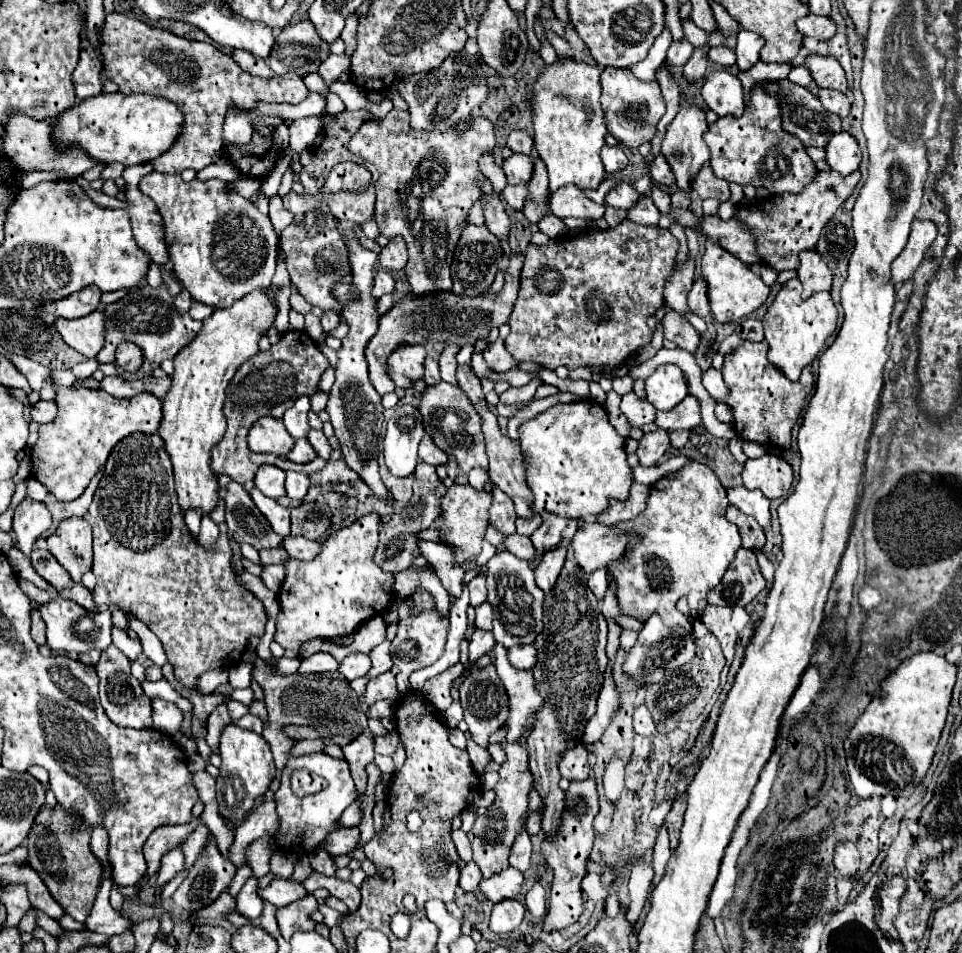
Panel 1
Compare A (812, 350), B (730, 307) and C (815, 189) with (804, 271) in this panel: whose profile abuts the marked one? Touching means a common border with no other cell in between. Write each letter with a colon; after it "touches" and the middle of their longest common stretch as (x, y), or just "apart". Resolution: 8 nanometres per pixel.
A: touches (811, 294)
B: apart
C: touches (799, 254)

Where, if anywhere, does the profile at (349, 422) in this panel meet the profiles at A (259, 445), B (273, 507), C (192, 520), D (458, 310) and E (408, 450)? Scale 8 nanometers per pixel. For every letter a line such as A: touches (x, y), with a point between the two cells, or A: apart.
A: apart
B: apart
C: apart
D: touches (367, 360)
E: touches (382, 437)

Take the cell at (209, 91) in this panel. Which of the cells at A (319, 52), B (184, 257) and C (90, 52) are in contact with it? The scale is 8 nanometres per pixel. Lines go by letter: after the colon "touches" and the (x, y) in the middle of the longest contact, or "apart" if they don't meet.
A: touches (288, 72)
B: touches (167, 173)
C: touches (100, 58)

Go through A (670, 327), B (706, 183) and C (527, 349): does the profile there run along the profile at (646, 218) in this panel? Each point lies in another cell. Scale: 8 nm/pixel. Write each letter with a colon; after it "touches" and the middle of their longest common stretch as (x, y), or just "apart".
A: apart
B: apart
C: touches (640, 223)

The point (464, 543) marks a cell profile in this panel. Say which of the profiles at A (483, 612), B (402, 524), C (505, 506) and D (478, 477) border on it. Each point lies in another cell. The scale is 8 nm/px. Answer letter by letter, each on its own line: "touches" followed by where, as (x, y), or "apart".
A: apart
B: touches (439, 504)
C: touches (489, 506)
D: touches (475, 489)

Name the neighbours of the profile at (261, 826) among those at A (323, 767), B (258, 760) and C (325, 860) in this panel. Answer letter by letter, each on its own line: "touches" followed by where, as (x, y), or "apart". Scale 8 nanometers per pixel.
A: touches (276, 814)
B: touches (244, 820)
C: apart

